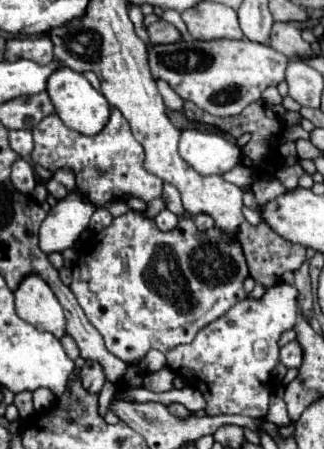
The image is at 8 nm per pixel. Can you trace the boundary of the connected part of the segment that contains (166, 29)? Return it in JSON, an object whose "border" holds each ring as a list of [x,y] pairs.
{"border":[[[159,19],[155,21],[153,25],[147,27],[147,33],[149,33],[149,41],[151,43],[173,43],[173,41],[179,41],[181,39],[181,33],[167,21]]]}

